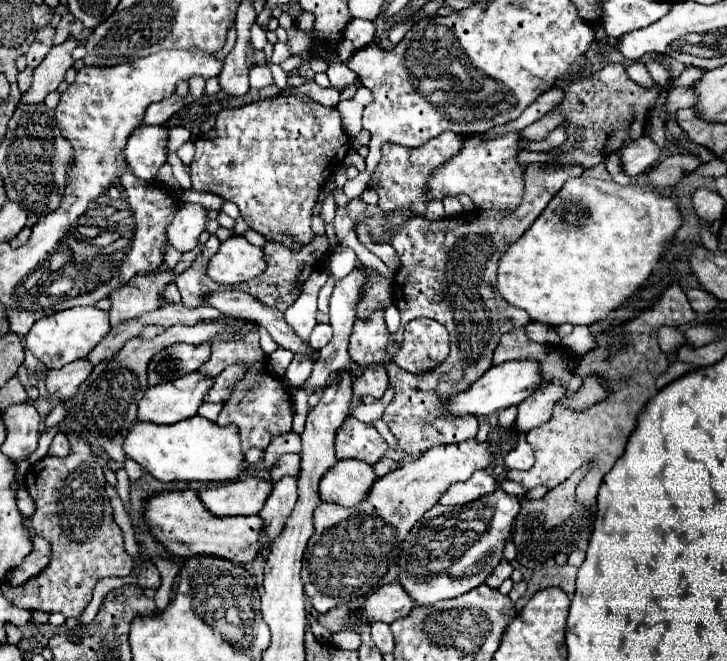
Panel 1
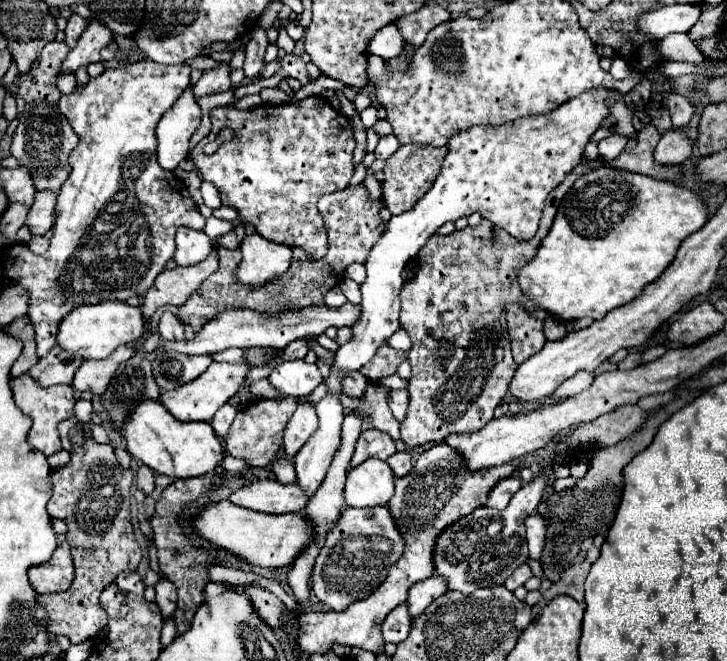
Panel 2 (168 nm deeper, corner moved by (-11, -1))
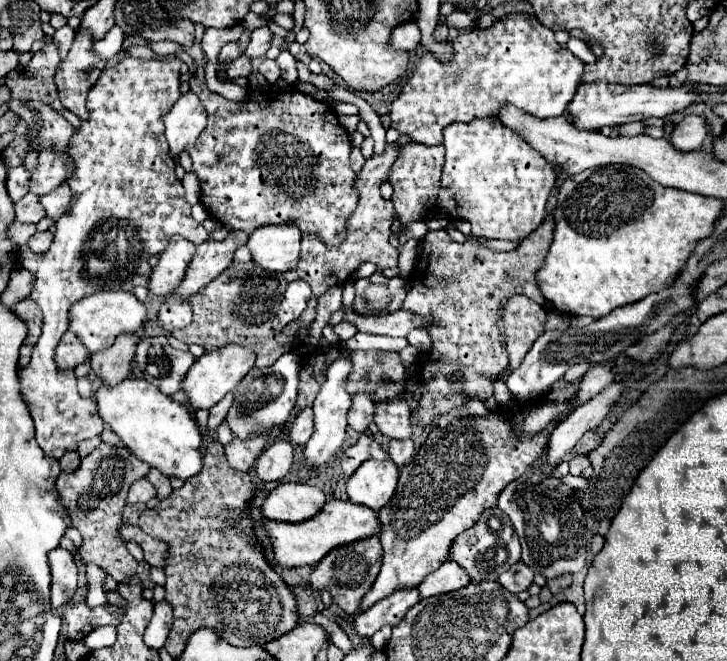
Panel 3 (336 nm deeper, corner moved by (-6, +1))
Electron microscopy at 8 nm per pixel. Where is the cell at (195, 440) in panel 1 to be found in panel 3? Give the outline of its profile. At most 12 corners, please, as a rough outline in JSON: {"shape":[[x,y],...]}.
{"shape":[[146,379],[102,383],[96,405],[140,461],[202,469],[198,425]]}

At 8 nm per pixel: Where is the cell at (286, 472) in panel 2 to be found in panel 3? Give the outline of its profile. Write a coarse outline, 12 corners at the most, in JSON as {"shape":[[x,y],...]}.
{"shape":[[276,439],[258,457],[256,475],[280,481],[294,457],[290,441]]}

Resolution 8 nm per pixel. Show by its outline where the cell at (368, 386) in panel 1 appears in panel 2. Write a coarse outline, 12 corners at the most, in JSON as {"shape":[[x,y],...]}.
{"shape":[[389,389],[387,403],[403,421],[409,403],[407,389]]}

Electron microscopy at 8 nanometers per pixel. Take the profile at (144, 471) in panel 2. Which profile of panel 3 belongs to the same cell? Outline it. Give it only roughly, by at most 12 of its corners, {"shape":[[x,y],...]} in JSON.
{"shape":[[148,479],[130,485],[126,505],[148,503],[156,489]]}

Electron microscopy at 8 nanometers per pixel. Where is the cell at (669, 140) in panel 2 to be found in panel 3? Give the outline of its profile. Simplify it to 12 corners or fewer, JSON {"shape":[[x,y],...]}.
{"shape":[[684,115],[670,143],[678,151],[700,149],[706,119]]}

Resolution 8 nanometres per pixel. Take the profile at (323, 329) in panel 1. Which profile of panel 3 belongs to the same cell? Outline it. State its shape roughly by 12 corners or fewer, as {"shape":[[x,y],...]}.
{"shape":[[348,321],[334,327],[342,341],[354,337],[356,327]]}

